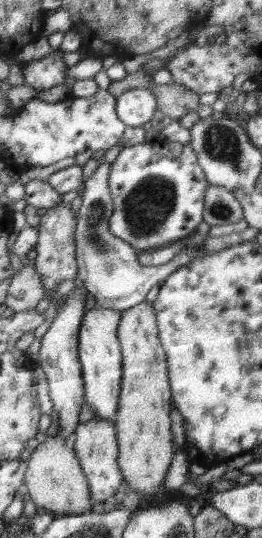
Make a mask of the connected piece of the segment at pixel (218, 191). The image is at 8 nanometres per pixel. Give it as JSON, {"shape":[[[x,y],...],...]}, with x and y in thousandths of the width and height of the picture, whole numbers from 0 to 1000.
{"shape":[[[790,340],[775,411],[802,420],[874,418],[931,405],[931,388],[893,364],[893,357],[851,346]]]}

